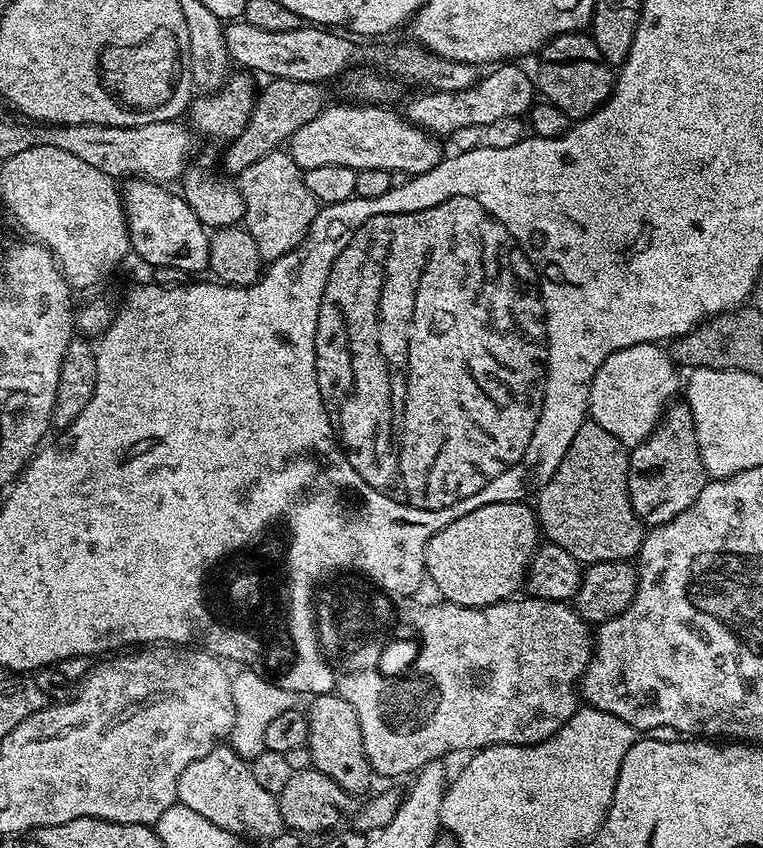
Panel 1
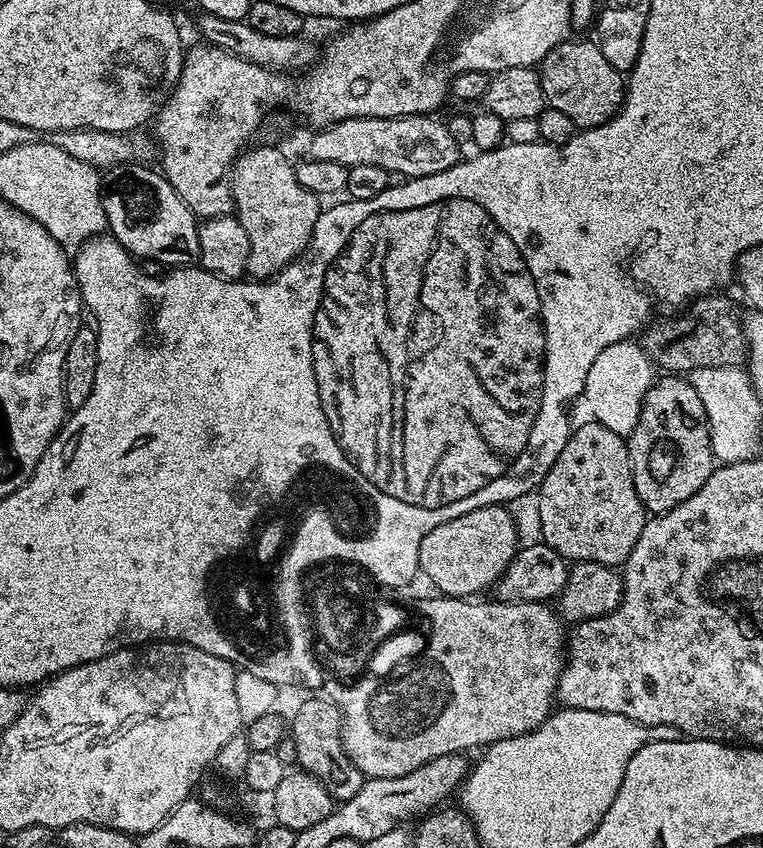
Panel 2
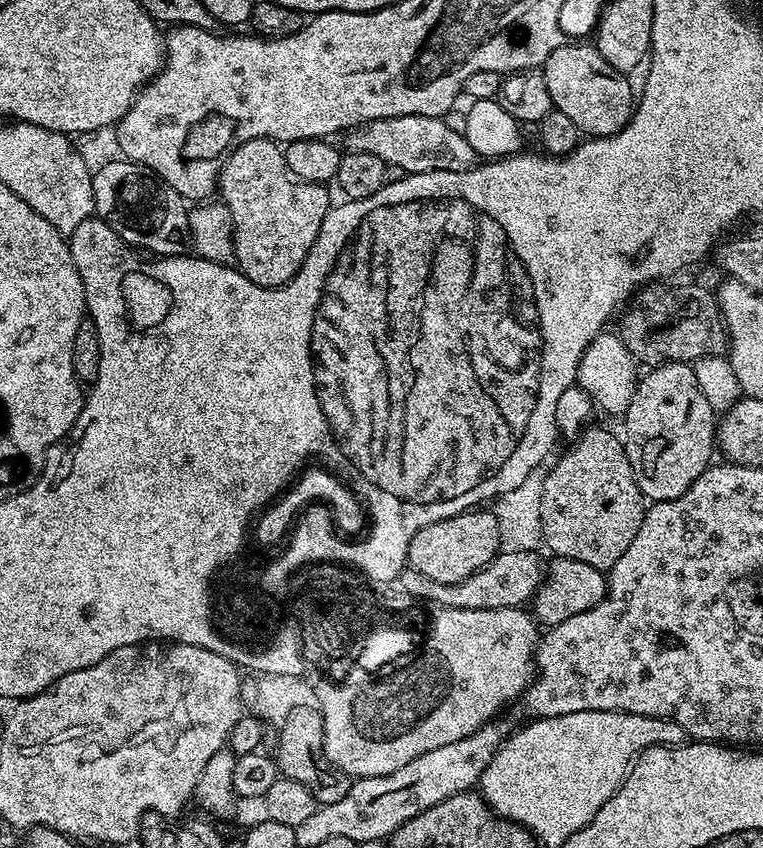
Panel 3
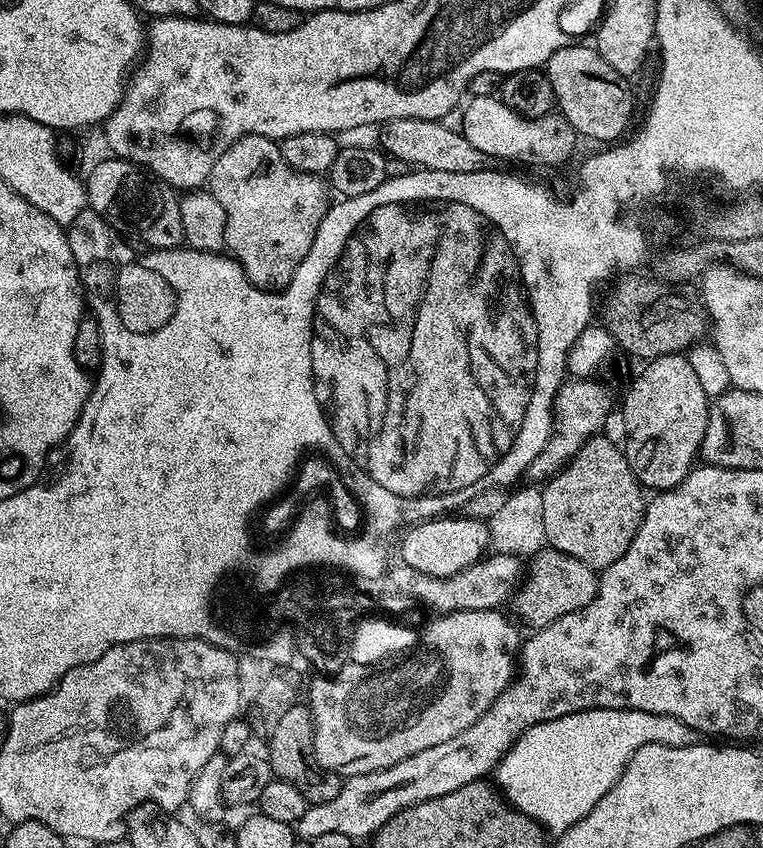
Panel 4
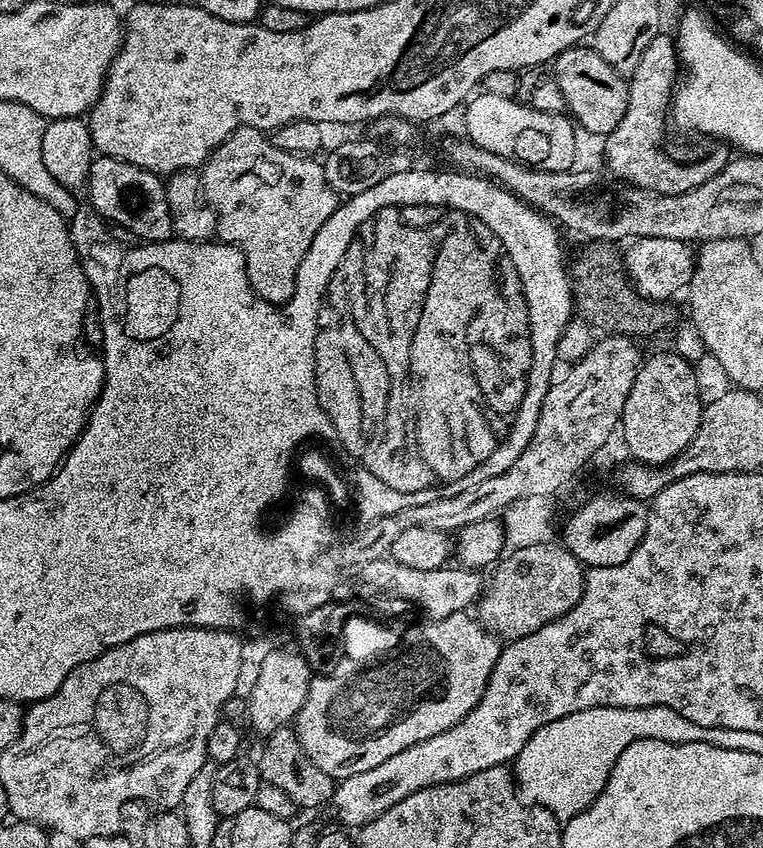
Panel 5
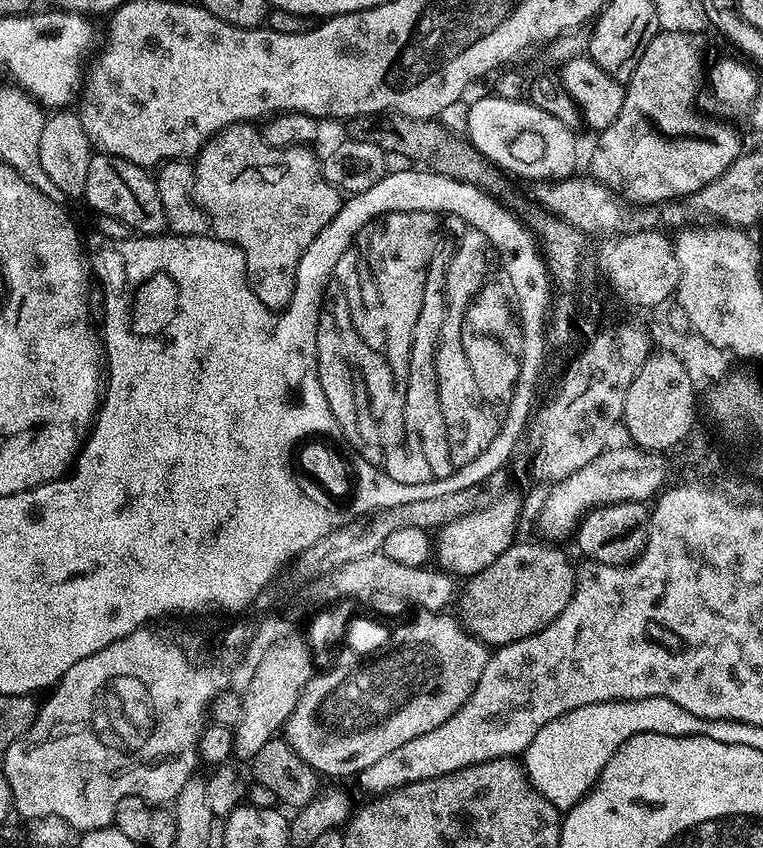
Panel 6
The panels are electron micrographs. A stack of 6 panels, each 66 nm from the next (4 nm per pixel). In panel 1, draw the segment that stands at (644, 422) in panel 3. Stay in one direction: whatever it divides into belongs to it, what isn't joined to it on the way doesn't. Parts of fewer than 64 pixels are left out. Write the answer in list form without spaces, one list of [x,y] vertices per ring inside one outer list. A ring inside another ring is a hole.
[[[669,403],[656,428],[641,444],[631,449],[628,458],[630,502],[636,517],[645,526],[665,524],[678,518],[686,506],[694,506],[694,498],[702,494],[706,483],[692,412],[687,403],[676,403]]]

